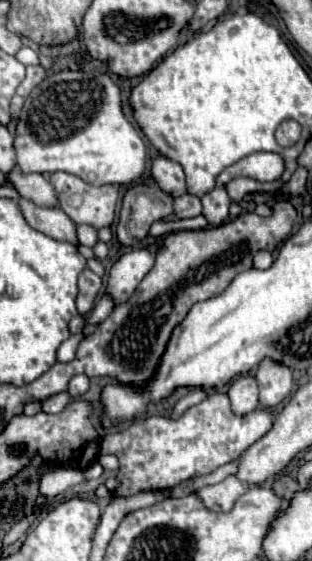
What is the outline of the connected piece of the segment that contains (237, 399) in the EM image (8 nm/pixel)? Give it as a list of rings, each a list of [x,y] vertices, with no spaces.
[[[241,376],[237,378],[227,392],[231,400],[231,410],[237,416],[245,416],[247,412],[253,412],[259,406],[257,400],[257,382],[253,376]]]

